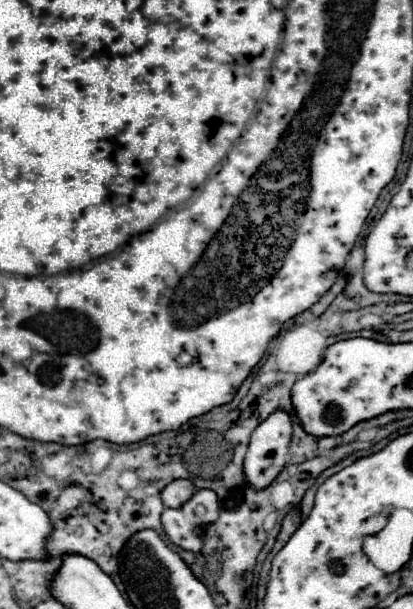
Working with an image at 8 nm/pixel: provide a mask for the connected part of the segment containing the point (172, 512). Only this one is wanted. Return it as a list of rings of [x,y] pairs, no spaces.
[[[198,489],[194,497],[182,509],[164,509],[162,527],[166,537],[192,553],[202,549],[200,527],[210,525],[218,519],[218,499],[214,491]]]

